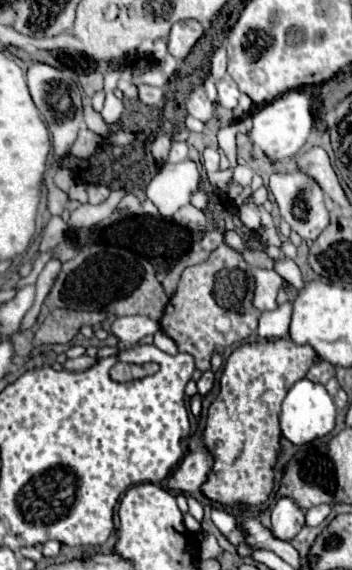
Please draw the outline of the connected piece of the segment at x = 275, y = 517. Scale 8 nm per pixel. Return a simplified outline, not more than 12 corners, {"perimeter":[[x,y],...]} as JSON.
{"perimeter":[[290,498],[272,508],[272,534],[292,542],[304,526],[304,512]]}

